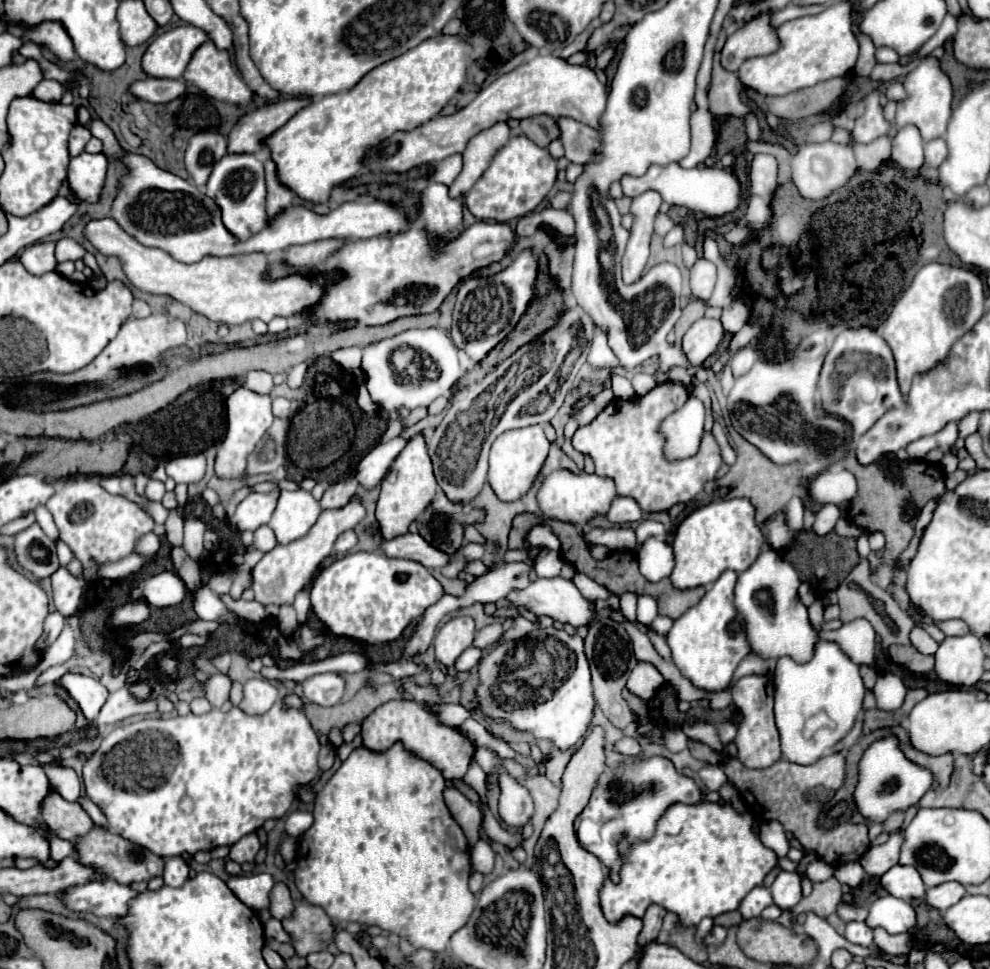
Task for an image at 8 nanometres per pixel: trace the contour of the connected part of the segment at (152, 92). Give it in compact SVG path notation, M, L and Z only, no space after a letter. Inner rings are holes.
M148 77L144 81L136 81L132 85L132 93L138 99L150 103L170 103L186 93L186 83L182 79L154 79Z

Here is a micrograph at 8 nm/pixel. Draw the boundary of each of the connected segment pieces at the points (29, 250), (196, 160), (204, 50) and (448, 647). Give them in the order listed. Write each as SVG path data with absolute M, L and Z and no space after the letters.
M54 241L48 243L34 243L26 247L20 253L20 263L32 273L32 275L46 275L50 271L56 271L56 255L54 255Z
M202 131L188 141L184 163L196 185L206 185L212 167L226 155L226 147L228 139L218 131Z
M212 41L194 51L184 71L184 81L210 93L210 97L218 97L218 101L246 105L252 99L252 91L236 73L228 51L218 51Z
M456 617L444 623L434 639L434 649L436 649L436 659L452 667L456 659L462 655L464 649L468 649L474 643L476 629L474 629L474 619L472 617Z

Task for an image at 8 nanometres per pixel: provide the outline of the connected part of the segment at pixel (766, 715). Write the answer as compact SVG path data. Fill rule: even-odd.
M746 675L738 679L732 687L732 701L742 713L742 721L738 725L738 735L734 739L738 747L738 759L746 767L762 769L770 767L780 759L778 751L778 731L774 729L774 713L772 713L772 695L774 685L770 675Z

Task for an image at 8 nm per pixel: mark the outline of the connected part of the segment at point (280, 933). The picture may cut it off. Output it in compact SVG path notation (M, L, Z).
M274 917L264 925L264 935L266 935L266 937L276 939L278 943L286 943L286 931L282 929L280 921L278 921L278 919L274 919Z

